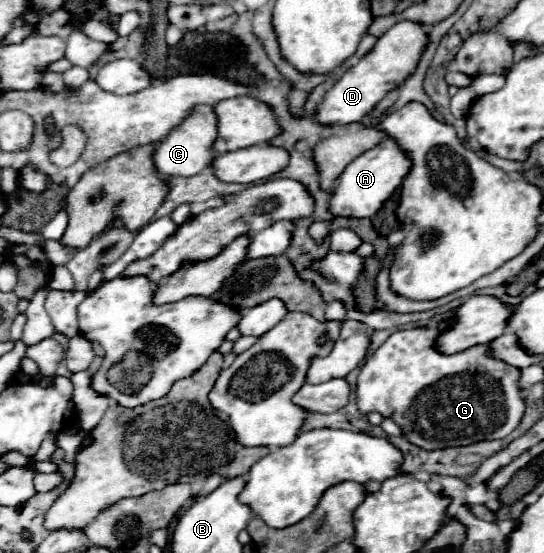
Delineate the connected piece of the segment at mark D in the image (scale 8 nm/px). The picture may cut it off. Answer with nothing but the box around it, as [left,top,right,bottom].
[318,21,430,125]

